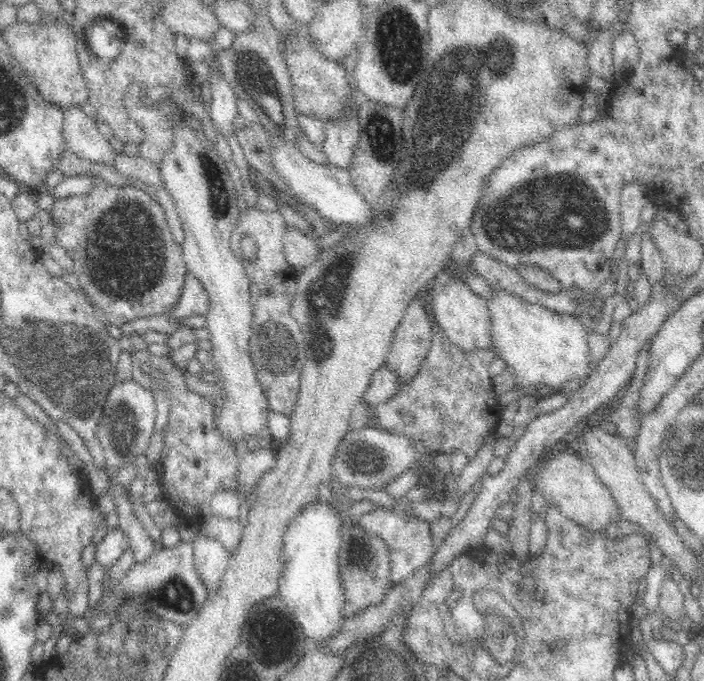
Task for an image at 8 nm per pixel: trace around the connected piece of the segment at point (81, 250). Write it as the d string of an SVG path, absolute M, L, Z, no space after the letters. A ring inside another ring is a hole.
M98 176L96 179L99 186L90 197L56 200L52 213L56 225L56 243L72 262L72 272L80 279L79 286L85 289L90 303L107 322L122 327L137 318L156 313L166 315L180 294L187 269L184 268L180 244L172 240L164 208L148 194L138 190L137 186L112 186Z

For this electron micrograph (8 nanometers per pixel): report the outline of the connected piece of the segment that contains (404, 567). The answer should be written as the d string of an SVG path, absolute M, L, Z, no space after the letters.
M372 506L372 514L366 514L360 518L360 528L366 536L381 540L388 549L390 570L388 588L394 588L410 577L416 577L427 568L431 558L437 549L434 547L434 540L430 533L429 523L424 520L406 520L402 514L393 510Z

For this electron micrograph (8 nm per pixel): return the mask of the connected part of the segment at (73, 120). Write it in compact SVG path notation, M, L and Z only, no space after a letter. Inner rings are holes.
M78 105L61 108L63 144L78 158L90 161L98 169L113 166L115 151L109 144L109 137L101 134L92 116L88 116Z

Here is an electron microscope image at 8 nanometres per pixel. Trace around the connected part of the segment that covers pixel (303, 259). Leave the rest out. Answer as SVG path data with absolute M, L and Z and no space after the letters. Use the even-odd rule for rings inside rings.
M286 226L282 238L282 253L286 263L293 270L300 270L312 264L317 258L318 250L313 244L313 239L292 226Z

